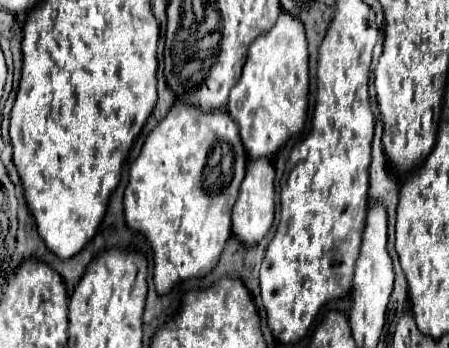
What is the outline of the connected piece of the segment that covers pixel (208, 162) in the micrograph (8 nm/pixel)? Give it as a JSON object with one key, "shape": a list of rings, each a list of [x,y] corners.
{"shape":[[[174,104],[170,108],[170,112],[166,114],[166,118],[148,134],[144,146],[142,146],[142,152],[140,156],[136,158],[134,166],[130,166],[130,180],[128,180],[128,186],[126,186],[126,194],[124,194],[124,224],[126,228],[130,228],[132,232],[136,234],[142,234],[144,240],[152,246],[152,252],[154,252],[154,282],[156,282],[156,292],[158,296],[164,296],[168,294],[174,284],[182,282],[182,280],[190,280],[190,278],[202,278],[206,276],[220,260],[220,254],[224,250],[224,244],[226,240],[232,236],[232,226],[230,226],[230,216],[232,216],[232,206],[238,198],[238,192],[240,192],[240,184],[244,180],[244,174],[246,174],[246,152],[244,152],[244,146],[240,142],[240,136],[238,136],[238,130],[236,130],[236,124],[232,122],[232,118],[228,118],[224,112],[212,112],[212,114],[202,114],[198,112],[196,108],[192,106],[186,106],[186,104]]]}

